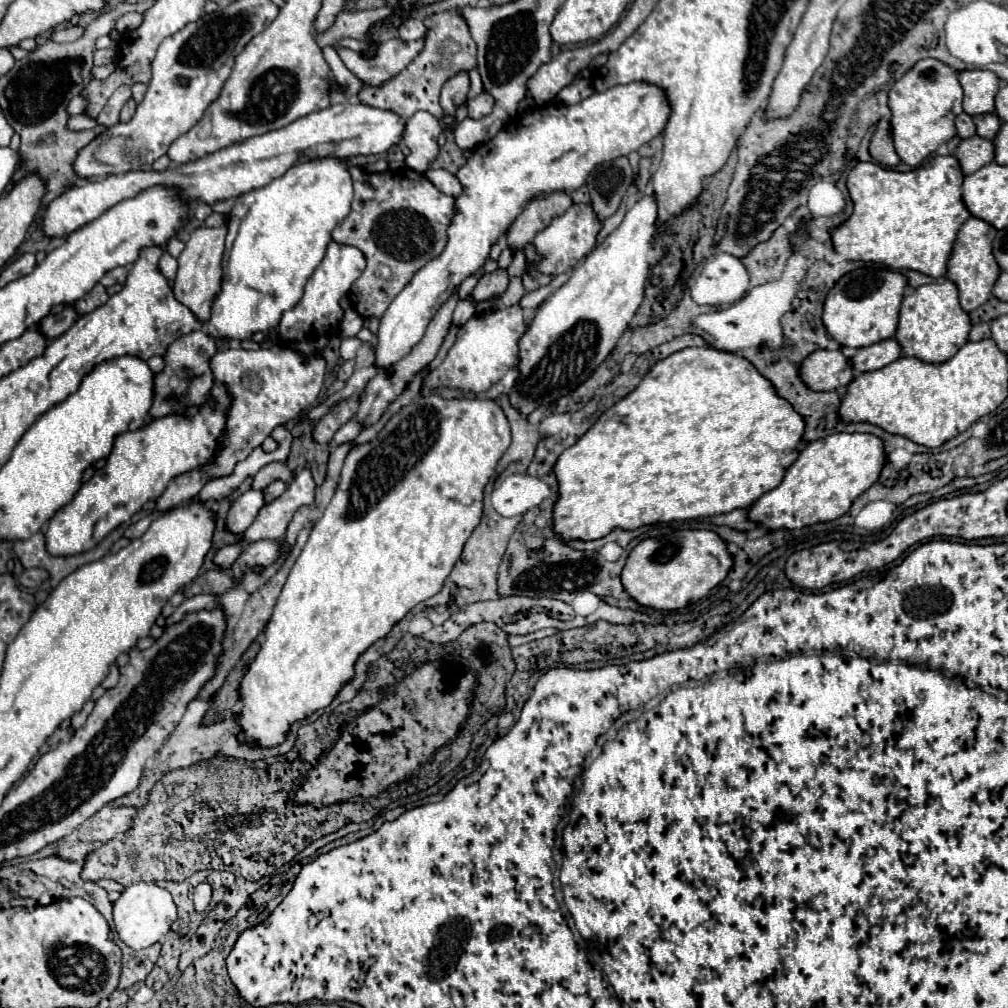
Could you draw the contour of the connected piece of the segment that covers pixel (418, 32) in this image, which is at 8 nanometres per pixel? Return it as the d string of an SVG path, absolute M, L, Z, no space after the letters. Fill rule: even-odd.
M413 18L407 20L407 22L399 28L399 36L401 36L403 40L417 40L417 38L423 38L425 32L427 32L425 24L423 24L421 20L413 20Z

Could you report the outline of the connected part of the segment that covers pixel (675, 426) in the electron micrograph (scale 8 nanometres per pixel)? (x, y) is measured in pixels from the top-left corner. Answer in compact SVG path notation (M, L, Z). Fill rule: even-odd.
M683 348L683 350L655 362L653 368L643 376L641 384L633 392L629 392L615 406L605 410L599 416L599 420L571 448L563 450L563 454L557 458L553 472L557 476L559 498L553 504L553 530L563 542L569 542L569 540L587 542L587 540L603 538L609 532L613 532L615 528L637 530L639 526L647 526L647 524L655 524L655 522L707 518L707 516L725 514L725 512L731 512L737 508L749 508L765 492L769 492L781 484L785 470L789 468L789 464L793 464L793 460L799 454L797 446L801 442L803 428L805 428L805 422L801 420L801 416L797 416L797 412L793 412L793 408L789 408L789 404L785 404L785 400L781 400L777 396L777 392L773 392L773 388L769 388L769 380L765 380L751 362L747 362L745 358L741 358L737 354L715 350L715 348Z

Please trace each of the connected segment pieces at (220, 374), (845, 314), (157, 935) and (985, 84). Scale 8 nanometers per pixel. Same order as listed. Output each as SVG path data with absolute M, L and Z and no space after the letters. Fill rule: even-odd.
M271 346L261 350L243 350L243 348L229 348L225 352L217 352L209 360L211 372L215 380L223 382L233 398L229 414L227 414L227 428L225 436L221 438L223 448L217 452L211 464L205 468L185 472L171 480L167 490L157 500L155 510L167 512L171 508L183 506L193 502L203 488L203 484L217 476L227 476L233 472L233 466L249 456L249 452L273 432L273 428L287 424L289 420L297 418L305 408L313 406L319 396L319 390L323 386L323 372L325 372L325 360L319 356L313 356L309 362L301 360L299 352L293 352L285 346Z
M865 264L863 268L845 274L825 298L823 324L827 334L841 346L849 348L865 348L891 338L897 328L899 306L905 288L907 278L881 264Z
M135 882L127 886L121 896L113 902L113 922L119 938L133 950L147 948L159 942L177 920L177 908L169 892L153 882Z
M963 70L959 74L963 86L963 112L969 116L993 112L993 100L999 90L999 80L989 70Z

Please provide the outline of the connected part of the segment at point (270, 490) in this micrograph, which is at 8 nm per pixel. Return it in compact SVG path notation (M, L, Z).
M273 480L265 490L263 490L263 496L265 496L265 504L273 502L275 498L279 498L283 492L287 490L287 484L283 480Z

